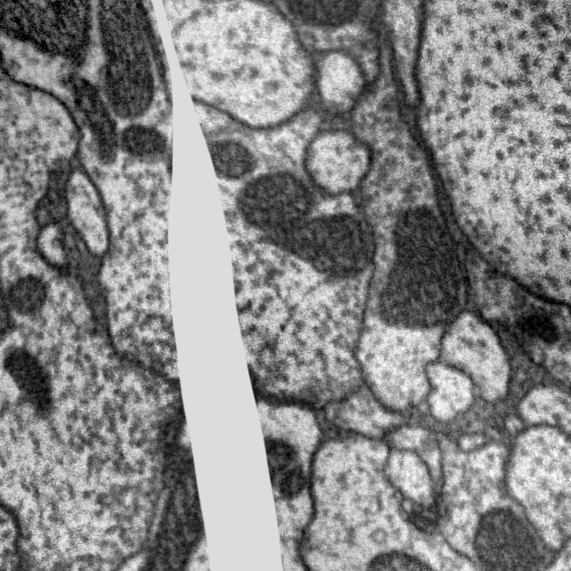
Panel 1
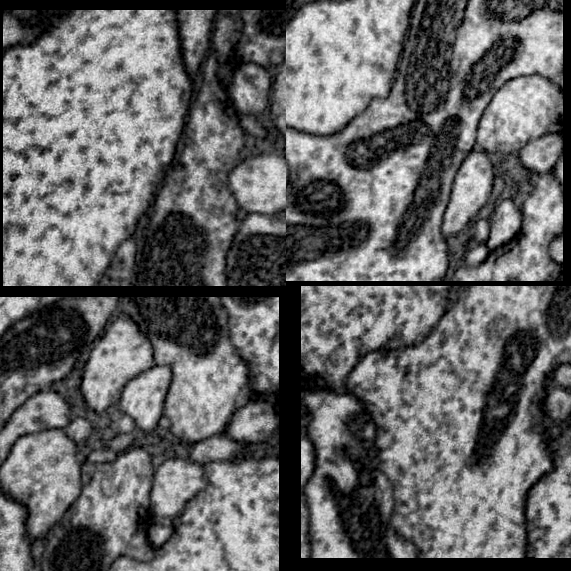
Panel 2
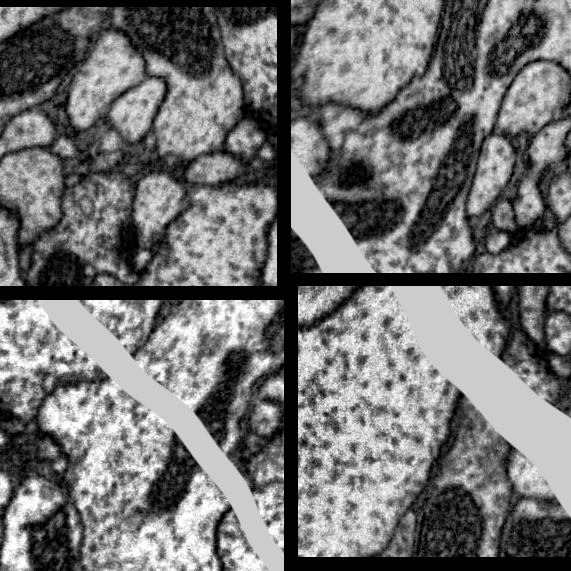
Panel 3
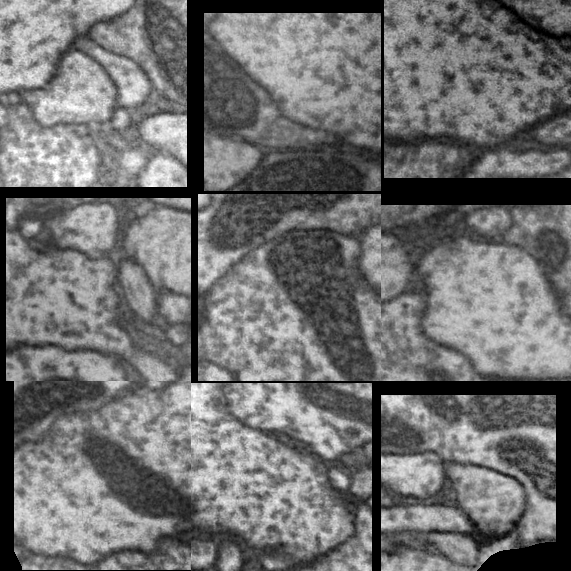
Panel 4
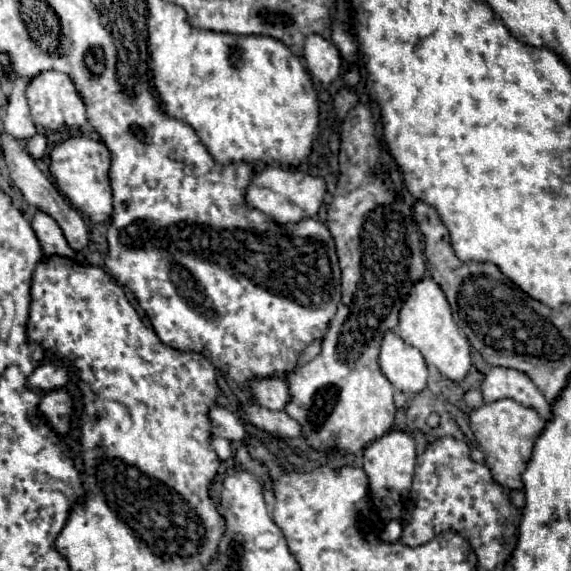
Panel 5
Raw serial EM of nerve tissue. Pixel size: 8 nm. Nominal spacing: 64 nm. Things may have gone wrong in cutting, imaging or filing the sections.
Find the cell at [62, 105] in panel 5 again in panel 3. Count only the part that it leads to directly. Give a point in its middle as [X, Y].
[541, 93]

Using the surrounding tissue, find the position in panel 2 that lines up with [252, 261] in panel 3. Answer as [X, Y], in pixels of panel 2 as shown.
[272, 537]

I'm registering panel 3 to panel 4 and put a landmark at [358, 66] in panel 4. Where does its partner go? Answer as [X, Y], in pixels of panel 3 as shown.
[353, 461]

